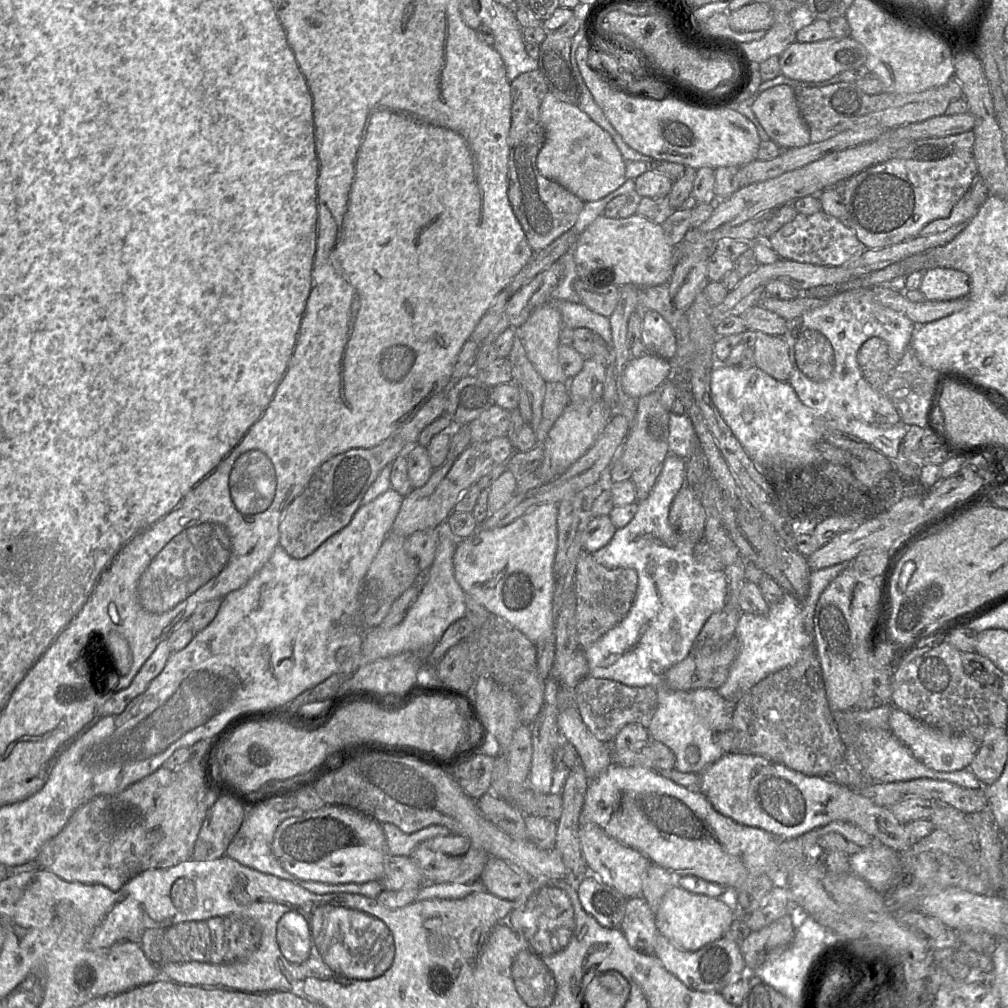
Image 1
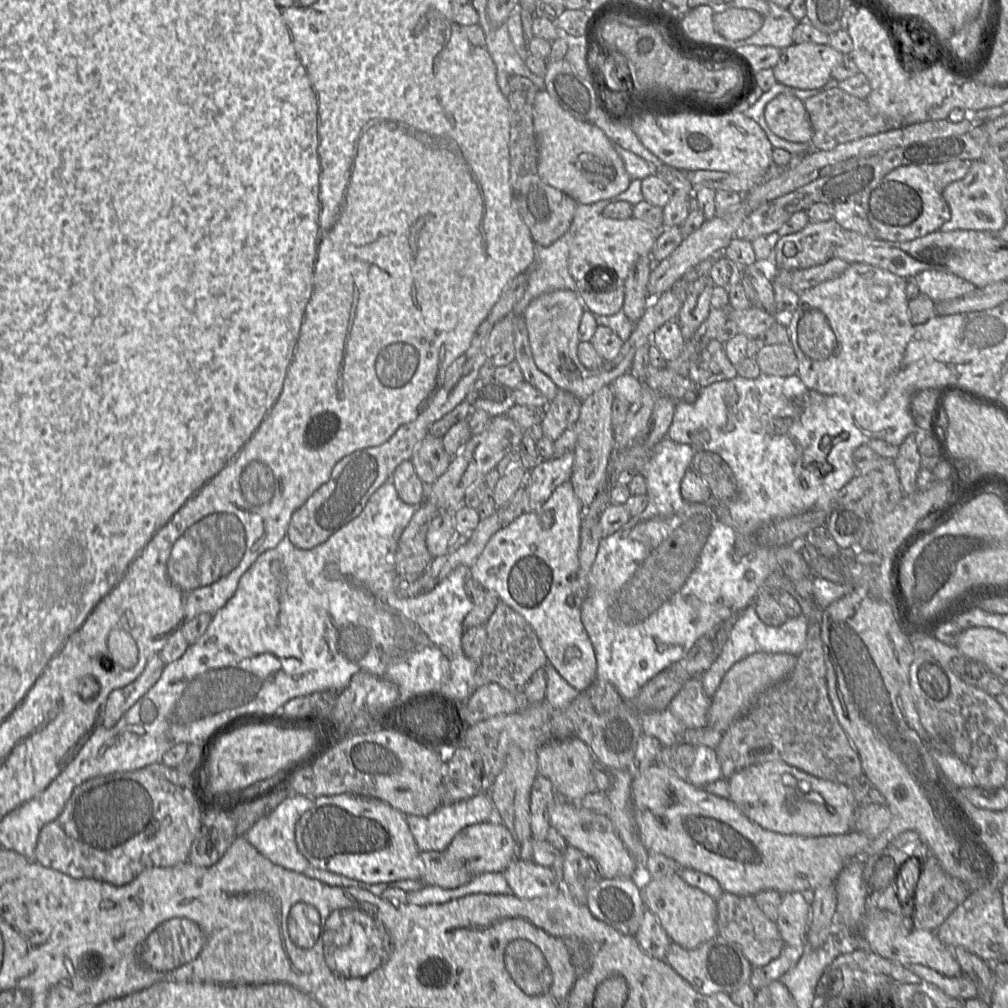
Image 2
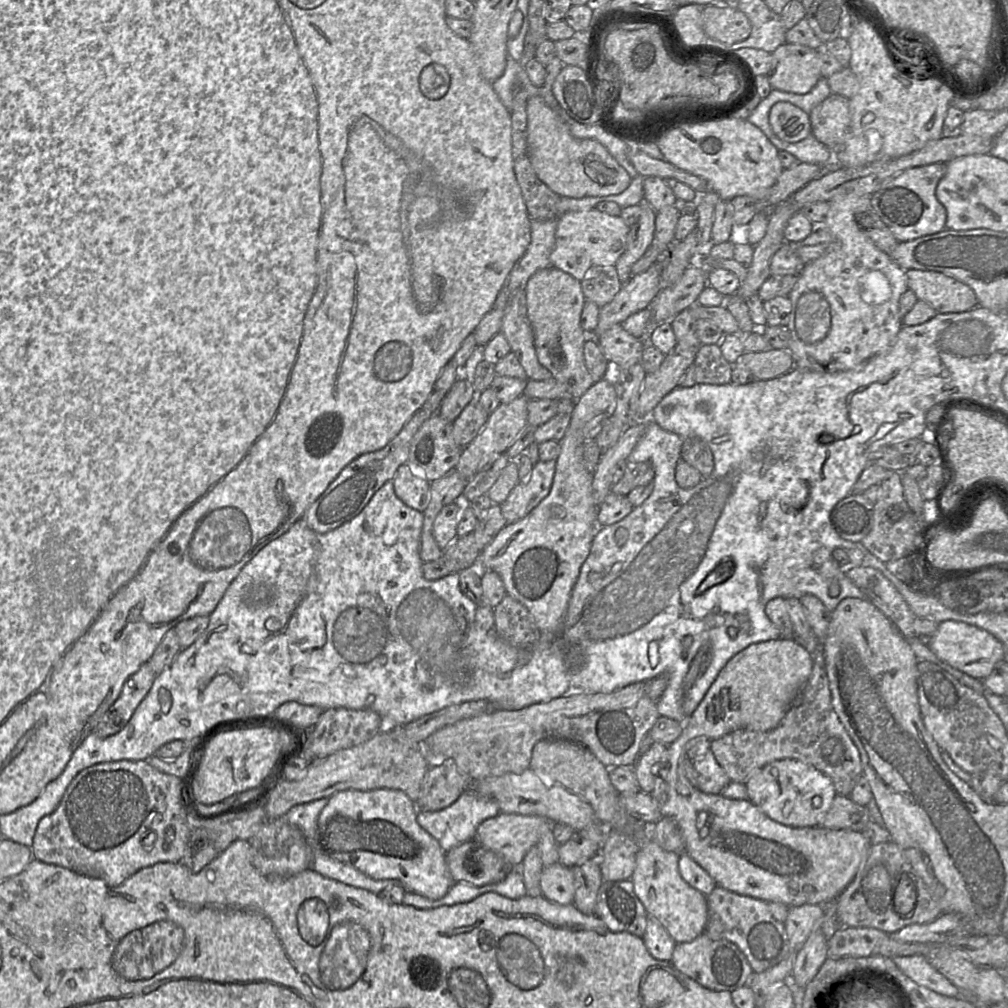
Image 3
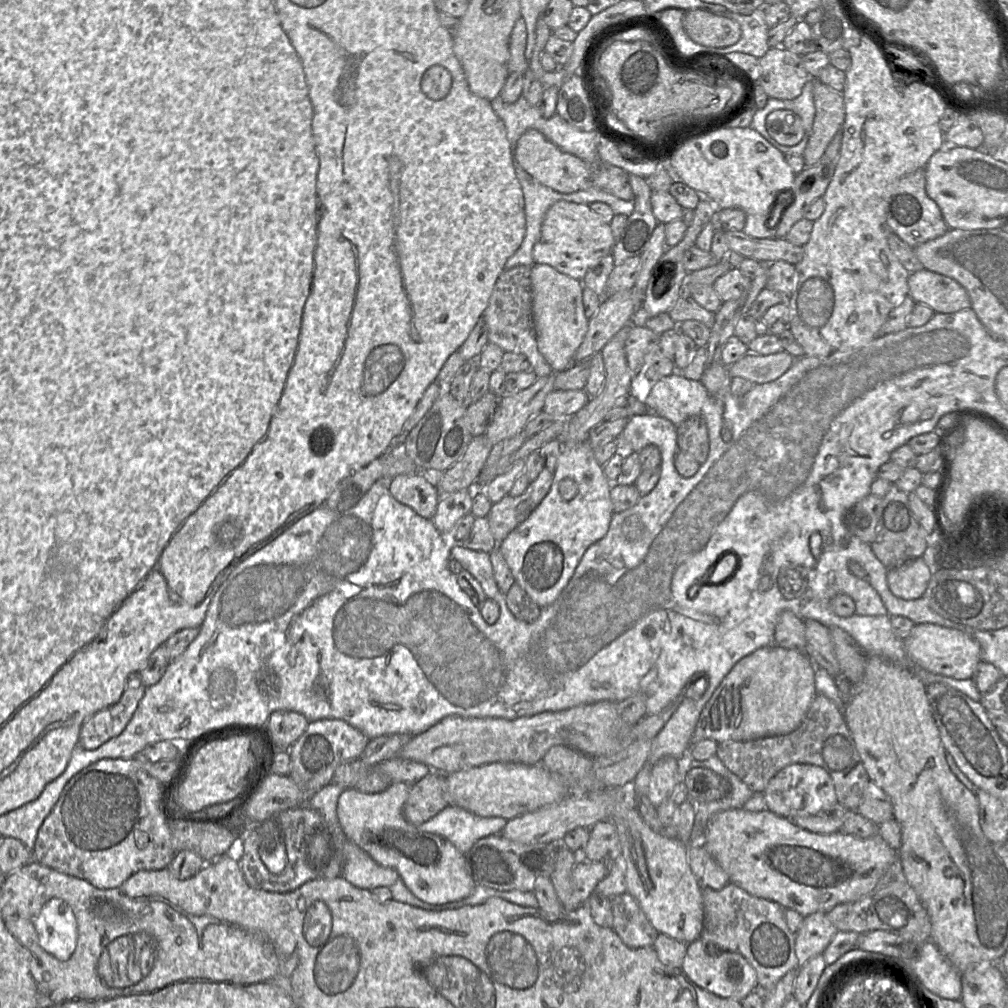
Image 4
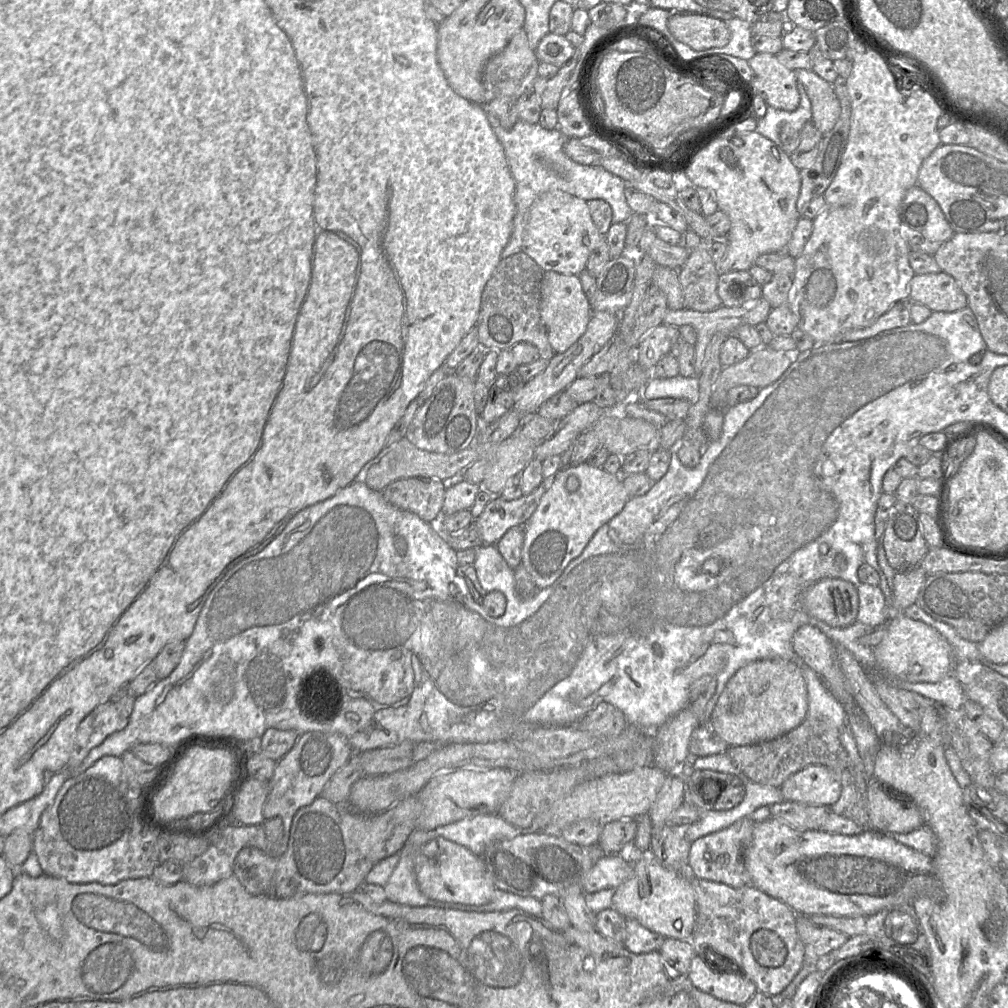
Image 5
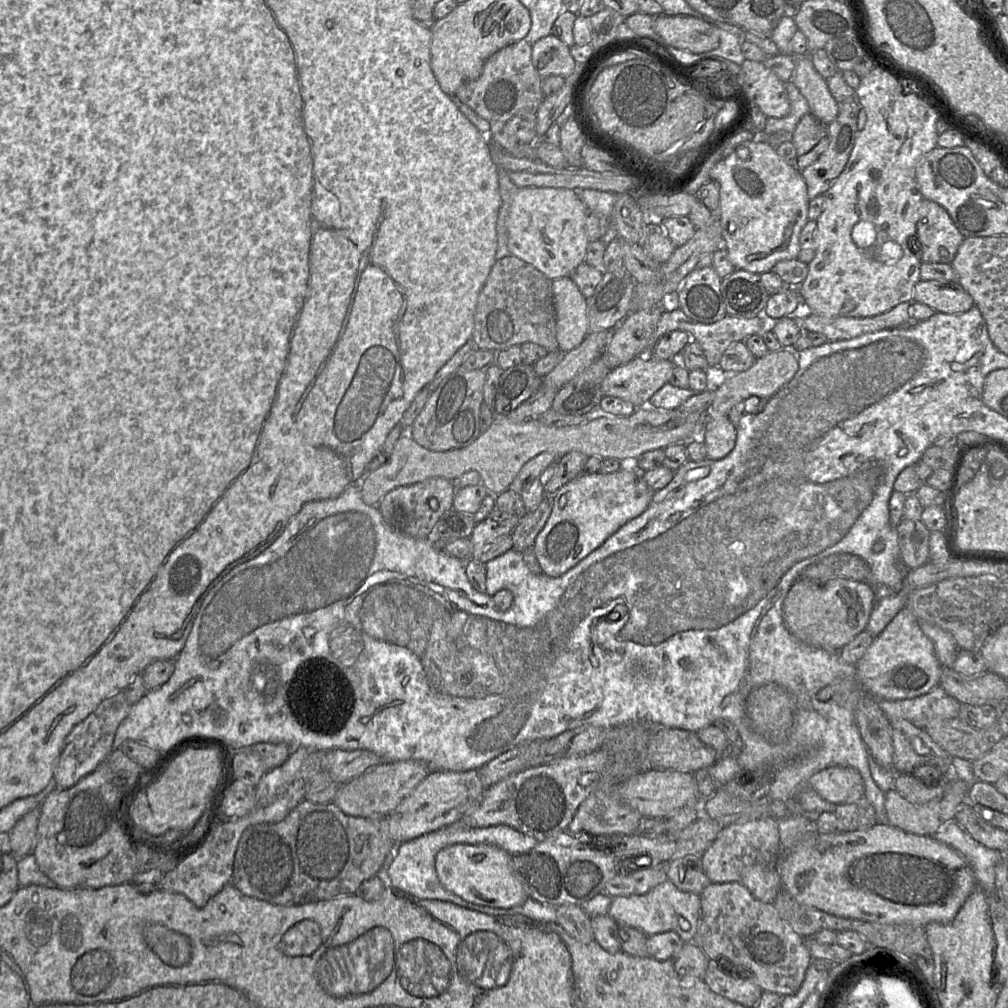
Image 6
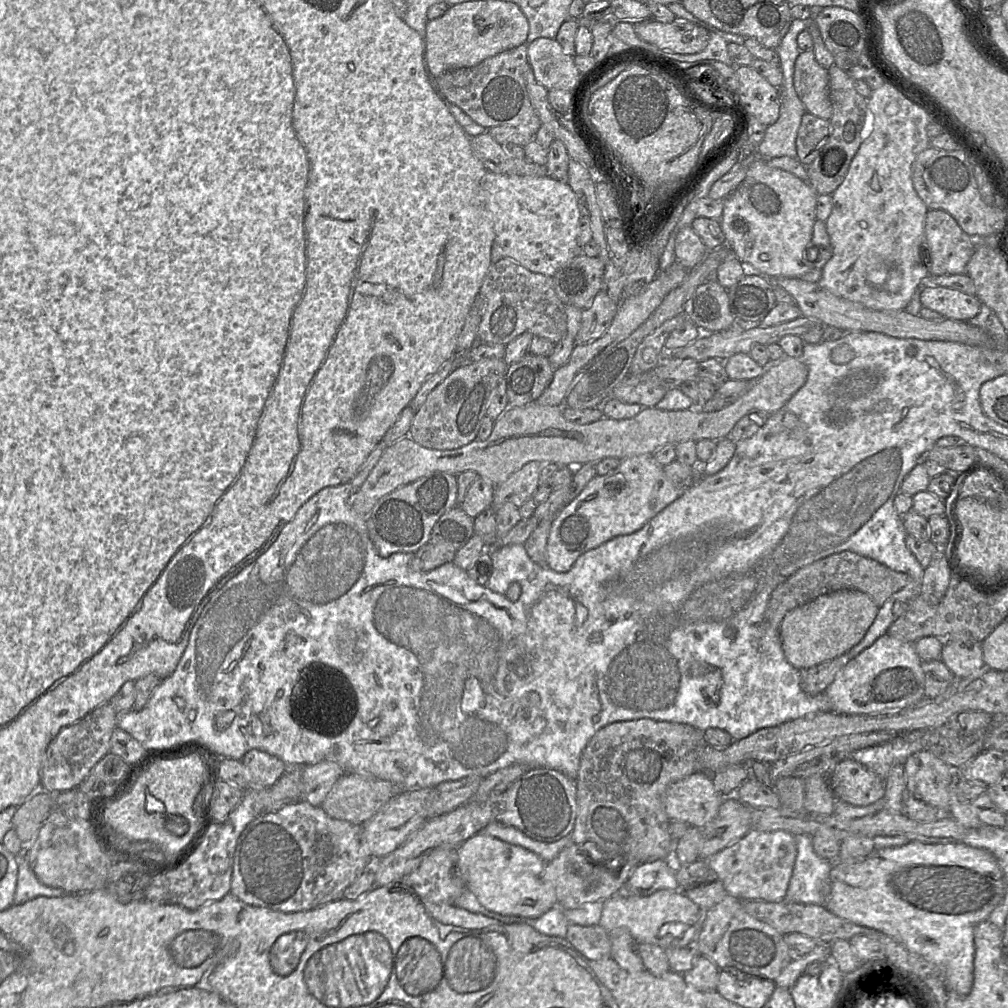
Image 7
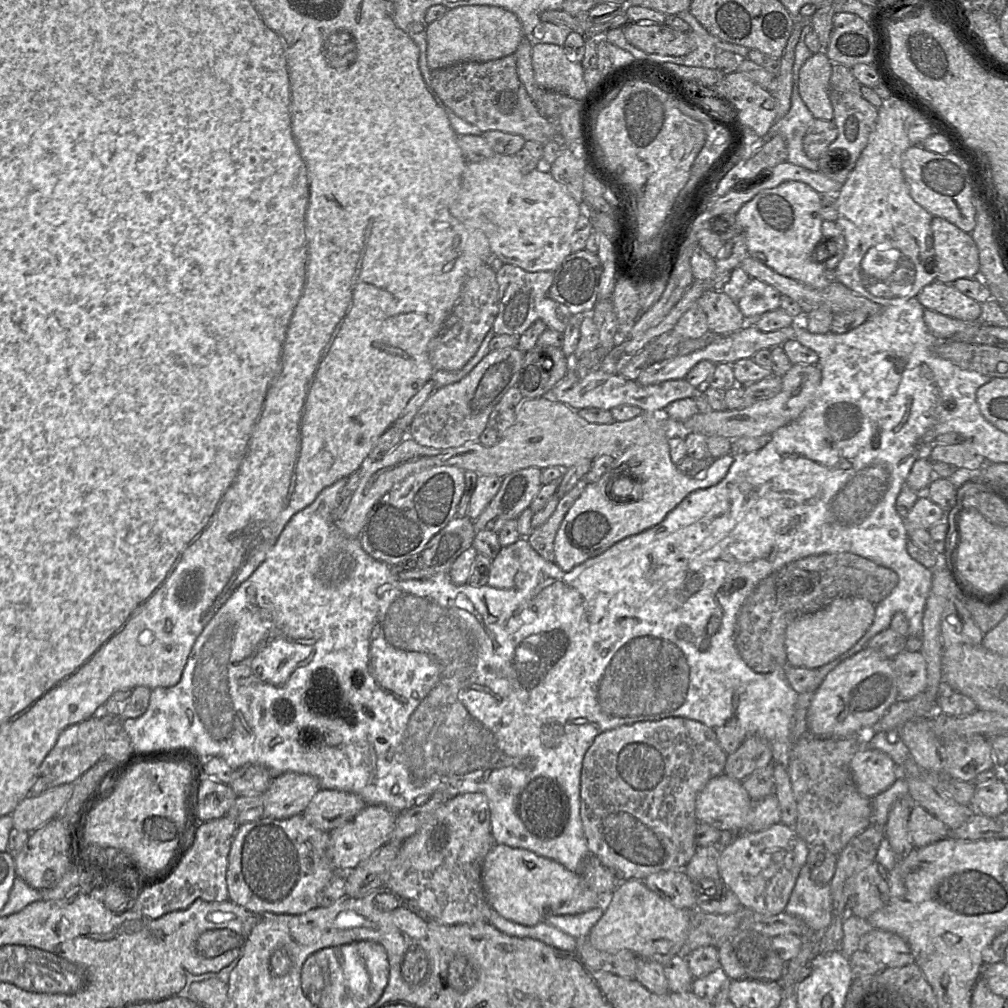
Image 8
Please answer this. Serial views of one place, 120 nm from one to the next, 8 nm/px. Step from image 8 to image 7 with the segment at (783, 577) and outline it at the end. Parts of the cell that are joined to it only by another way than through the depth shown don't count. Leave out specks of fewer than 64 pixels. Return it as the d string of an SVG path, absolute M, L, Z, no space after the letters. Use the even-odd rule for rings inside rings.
M842 551L800 568L781 582L770 595L765 618L773 628L780 629L784 617L790 611L823 594L845 589L867 594L880 607L892 594L904 588L910 581L911 578L905 573L894 571L855 552Z

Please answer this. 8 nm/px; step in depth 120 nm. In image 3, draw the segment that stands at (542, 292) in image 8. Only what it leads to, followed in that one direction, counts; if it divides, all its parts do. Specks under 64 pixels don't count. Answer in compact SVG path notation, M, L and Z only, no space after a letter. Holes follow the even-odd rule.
M517 289L511 293L504 310L500 332L519 359L528 380L545 381L553 378L551 372L540 364L535 352L534 333L527 315L525 289Z

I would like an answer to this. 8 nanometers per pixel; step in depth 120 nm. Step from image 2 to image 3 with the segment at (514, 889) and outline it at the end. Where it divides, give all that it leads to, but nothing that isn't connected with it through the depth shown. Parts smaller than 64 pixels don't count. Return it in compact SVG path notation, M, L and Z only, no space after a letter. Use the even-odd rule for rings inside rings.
M559 863L544 867L540 877L541 895L559 904L573 903L575 880L572 867Z

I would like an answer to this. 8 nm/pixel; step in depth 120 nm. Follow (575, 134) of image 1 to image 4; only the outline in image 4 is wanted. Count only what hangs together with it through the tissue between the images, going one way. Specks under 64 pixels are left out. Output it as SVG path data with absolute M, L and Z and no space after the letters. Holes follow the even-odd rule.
M536 129L525 131L514 147L514 160L537 182L560 193L573 193L597 188L623 200L634 200L628 179L610 173L606 168L592 166L579 157L564 152Z

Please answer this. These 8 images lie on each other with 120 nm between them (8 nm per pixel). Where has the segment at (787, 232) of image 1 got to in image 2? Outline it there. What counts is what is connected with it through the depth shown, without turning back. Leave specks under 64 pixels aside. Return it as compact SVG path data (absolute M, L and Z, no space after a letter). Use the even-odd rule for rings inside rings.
M830 219L809 222L799 232L781 236L772 248L772 264L776 268L793 271L826 263L833 257L836 245L841 243L842 227ZM787 243L796 246L796 254L786 257L783 249Z

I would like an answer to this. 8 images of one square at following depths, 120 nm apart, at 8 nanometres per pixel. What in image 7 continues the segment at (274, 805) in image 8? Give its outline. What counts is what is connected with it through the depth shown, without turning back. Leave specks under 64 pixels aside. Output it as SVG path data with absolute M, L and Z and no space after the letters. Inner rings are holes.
M322 761L301 767L304 783L304 799L312 806L321 806L334 784L345 775L341 767L332 761Z

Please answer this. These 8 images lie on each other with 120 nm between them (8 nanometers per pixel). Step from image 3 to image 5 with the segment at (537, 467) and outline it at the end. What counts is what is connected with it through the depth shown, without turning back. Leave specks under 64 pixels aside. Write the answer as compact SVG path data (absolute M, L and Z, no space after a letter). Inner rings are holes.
M547 482L531 494L517 500L506 501L500 497L489 502L475 524L483 545L496 545L512 528L523 526L536 511L547 490Z

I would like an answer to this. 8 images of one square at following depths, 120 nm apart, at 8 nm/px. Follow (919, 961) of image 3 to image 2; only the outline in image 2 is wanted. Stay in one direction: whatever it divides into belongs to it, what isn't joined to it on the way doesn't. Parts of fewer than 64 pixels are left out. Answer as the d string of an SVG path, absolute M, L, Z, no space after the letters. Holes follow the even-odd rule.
M922 964L904 965L924 980L936 985L948 996L955 999L971 999L978 996L977 987L966 974L946 976Z

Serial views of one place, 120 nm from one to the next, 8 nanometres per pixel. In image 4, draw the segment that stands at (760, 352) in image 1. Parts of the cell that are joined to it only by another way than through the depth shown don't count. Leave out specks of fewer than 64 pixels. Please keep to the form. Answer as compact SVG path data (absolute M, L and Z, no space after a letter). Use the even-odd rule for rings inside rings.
M785 351L770 355L748 352L728 367L728 371L731 378L741 377L754 384L764 384L778 379L794 362L795 358Z

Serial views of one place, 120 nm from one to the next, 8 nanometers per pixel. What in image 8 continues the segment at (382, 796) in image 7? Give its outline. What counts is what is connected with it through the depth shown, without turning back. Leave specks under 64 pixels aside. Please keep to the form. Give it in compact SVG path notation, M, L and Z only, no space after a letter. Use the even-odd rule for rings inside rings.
M320 789L302 815L317 829L325 832L351 821L367 803L358 795L335 789Z

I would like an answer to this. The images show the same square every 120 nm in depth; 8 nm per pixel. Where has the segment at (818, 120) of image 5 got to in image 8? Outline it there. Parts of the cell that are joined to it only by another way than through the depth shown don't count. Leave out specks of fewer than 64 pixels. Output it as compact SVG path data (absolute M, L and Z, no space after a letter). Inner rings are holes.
M825 52L809 57L799 71L798 89L801 99L820 120L833 120L833 107L829 97L833 63Z

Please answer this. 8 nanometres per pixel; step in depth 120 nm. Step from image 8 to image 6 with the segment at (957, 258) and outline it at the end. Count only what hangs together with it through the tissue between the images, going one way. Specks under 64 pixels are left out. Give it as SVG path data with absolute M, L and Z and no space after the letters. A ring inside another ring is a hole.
M928 199L921 201L913 243L921 262L951 264L964 239L941 205Z

